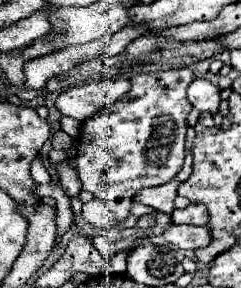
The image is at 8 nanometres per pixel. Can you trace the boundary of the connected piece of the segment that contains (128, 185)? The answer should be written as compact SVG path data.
M189 68L177 70L157 70L157 72L143 72L131 78L131 90L119 98L117 102L109 104L91 120L81 124L77 156L73 164L81 178L83 190L93 192L93 202L83 204L83 220L99 230L113 230L119 222L127 220L133 206L133 196L141 188L161 186L173 180L179 170L183 168L185 158L185 132L187 132L187 116L191 112L191 104L187 104L187 86L195 80L195 74Z

